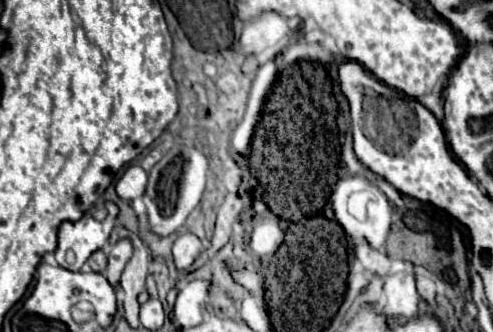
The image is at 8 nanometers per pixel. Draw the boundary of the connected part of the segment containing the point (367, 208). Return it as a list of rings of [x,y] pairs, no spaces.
[[[343,175],[331,195],[331,203],[333,203],[333,211],[335,211],[335,219],[341,223],[341,227],[345,229],[345,233],[355,241],[355,239],[367,239],[371,247],[381,249],[385,245],[389,227],[391,227],[391,215],[393,215],[393,207],[389,203],[389,199],[385,197],[385,193],[373,185],[367,177],[363,175]]]

